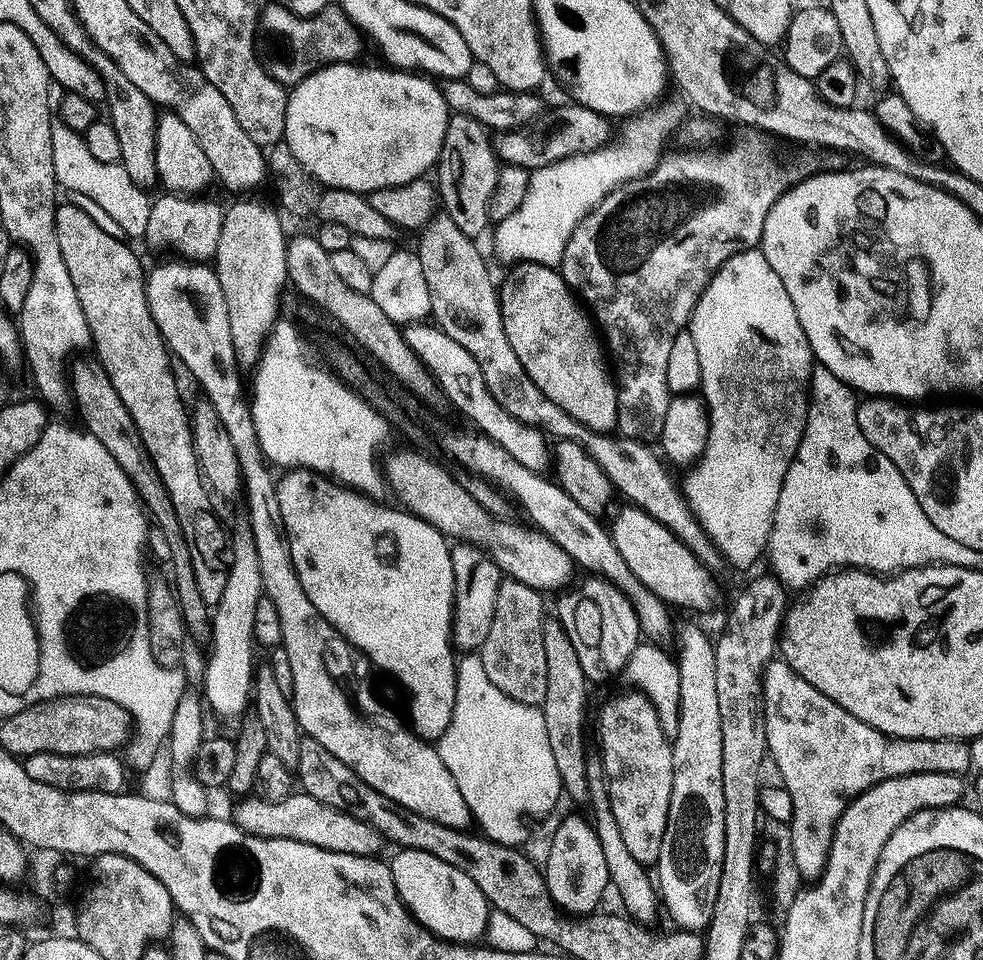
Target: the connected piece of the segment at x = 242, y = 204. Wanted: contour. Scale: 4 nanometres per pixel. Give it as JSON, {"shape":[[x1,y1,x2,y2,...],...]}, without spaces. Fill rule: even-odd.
{"shape":[[256,198,237,199,240,201,225,211,222,237,214,246,214,269,228,302,238,364,246,370,259,365,263,347,279,323,280,298,289,285,289,239,281,213,252,199]]}

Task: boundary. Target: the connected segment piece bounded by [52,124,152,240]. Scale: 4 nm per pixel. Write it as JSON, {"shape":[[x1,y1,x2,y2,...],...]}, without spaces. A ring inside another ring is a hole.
{"shape":[[58,124,53,127,52,141,54,142,54,168,57,185,64,191,64,189,84,196,94,203,121,229,118,229,123,235,128,234,129,239,134,238,145,239,148,234,150,224,150,214,152,213,152,200,146,194,147,191,135,184,130,174,121,165,112,165,102,163,90,152,87,139,76,131,70,130,69,127,63,124]]}

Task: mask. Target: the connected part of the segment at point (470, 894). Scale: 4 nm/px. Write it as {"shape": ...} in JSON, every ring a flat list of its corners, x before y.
{"shape":[[403,849,397,854,390,862,397,892,423,929,450,944,474,944,487,933,492,908,474,880,430,853]]}

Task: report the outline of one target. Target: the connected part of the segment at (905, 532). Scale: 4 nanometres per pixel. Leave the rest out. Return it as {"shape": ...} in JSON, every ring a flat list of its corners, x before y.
{"shape":[[817,367,813,371,812,391,808,406,808,425,796,455,796,463,788,471,788,477,776,507,776,519,772,522,772,534,767,541,767,544,769,543,768,548,772,551,772,568,774,570,772,572,775,578,788,590,793,590,793,588,811,589,813,585,823,580,826,574,835,573,837,570,871,570,876,574,896,574,901,570,910,568,936,566,941,563,938,556,938,548,949,547,950,542,946,538,946,534,942,534,942,530,938,530,934,526,934,522,930,522,930,518,926,518,918,498,914,498,914,490,910,490,910,486,900,476,900,471,891,462,885,460,883,456,874,454,874,449,868,445,866,438,860,433,858,418,856,417,857,407,857,393,849,388,848,385,843,384,829,368]]}

